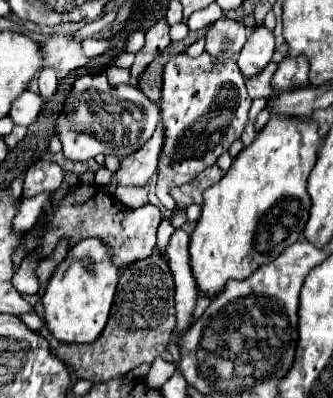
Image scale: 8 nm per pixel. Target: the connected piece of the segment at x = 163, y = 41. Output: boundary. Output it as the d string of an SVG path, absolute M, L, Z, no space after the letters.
M160 18L148 32L146 32L146 44L144 48L136 54L136 60L132 64L132 84L136 84L138 76L144 72L144 68L170 44L170 24L166 18Z

